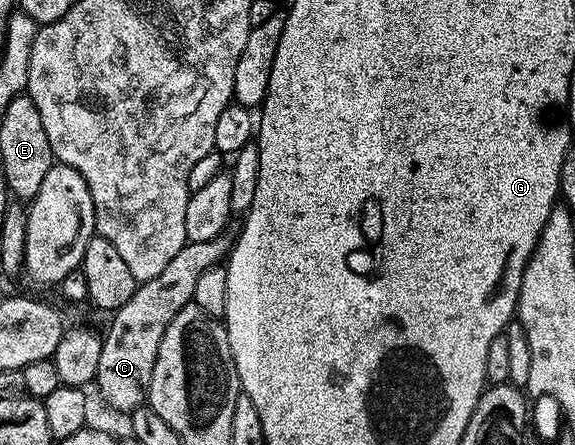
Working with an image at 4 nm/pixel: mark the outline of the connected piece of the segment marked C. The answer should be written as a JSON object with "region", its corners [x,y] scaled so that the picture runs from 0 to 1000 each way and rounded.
{"region":[[[383,533],[348,546],[325,544],[315,569],[308,569],[308,578],[301,578],[301,587],[287,596],[287,604],[280,604],[273,622],[259,622],[259,631],[240,638],[231,667],[224,667],[224,676],[217,676],[217,685],[210,685],[210,694],[203,694],[191,710],[193,728],[186,735],[186,753],[177,755],[176,813],[169,820],[162,870],[163,876],[172,876],[174,892],[197,921],[226,928],[256,906],[256,876],[266,847],[266,820],[273,811],[273,784],[280,784],[280,757],[287,739],[294,739],[294,721],[301,721],[301,712],[308,712],[308,703],[315,703],[315,694],[322,694],[322,685],[334,679],[336,649],[343,649],[343,629],[350,613],[390,589],[398,564],[398,546],[391,539],[393,535]]]}

